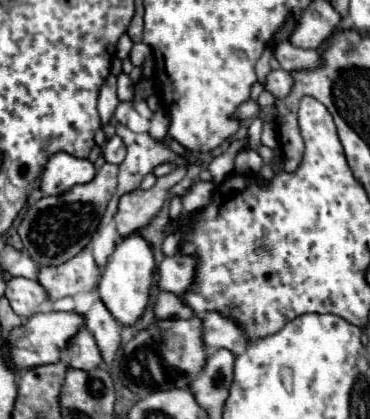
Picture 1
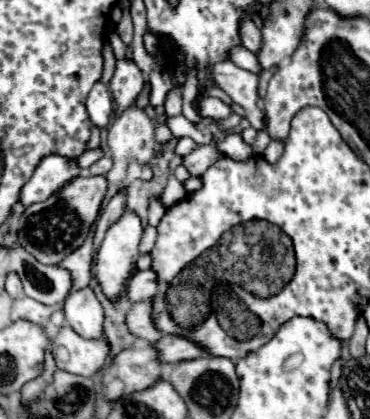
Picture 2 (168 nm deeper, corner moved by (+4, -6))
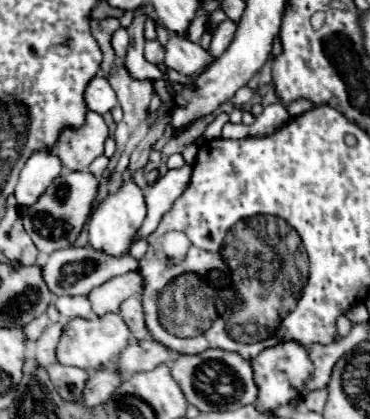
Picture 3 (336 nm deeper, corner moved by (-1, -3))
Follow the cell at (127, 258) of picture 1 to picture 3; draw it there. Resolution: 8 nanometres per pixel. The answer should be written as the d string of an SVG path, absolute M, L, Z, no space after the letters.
M125 179L125 183L107 195L103 203L97 205L97 209L89 217L89 243L93 249L103 251L111 257L129 255L129 249L141 229L141 223L145 219L145 199L143 191L133 183L133 179Z

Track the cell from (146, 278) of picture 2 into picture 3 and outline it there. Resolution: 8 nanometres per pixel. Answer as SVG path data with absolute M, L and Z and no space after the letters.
M129 271L125 275L113 277L109 283L97 287L97 291L91 291L89 295L95 315L103 317L107 313L119 313L121 303L133 295L139 295L143 291L143 285L145 281L139 271Z

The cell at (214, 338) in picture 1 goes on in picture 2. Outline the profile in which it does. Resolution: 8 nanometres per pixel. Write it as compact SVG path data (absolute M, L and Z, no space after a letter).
M162 336L152 346L156 346L156 352L160 354L160 362L164 362L164 364L192 360L198 356L208 356L200 346L196 346L194 342L180 338L180 336Z

